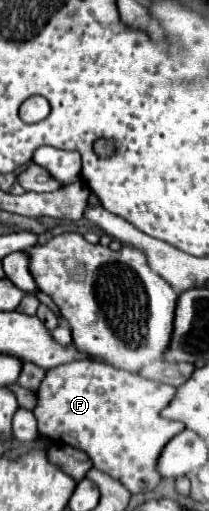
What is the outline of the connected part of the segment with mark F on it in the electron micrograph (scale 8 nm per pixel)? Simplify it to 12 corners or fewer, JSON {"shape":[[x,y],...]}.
{"shape":[[92,359],[52,367],[42,435],[86,451],[130,493],[152,491],[186,427],[176,387]]}

